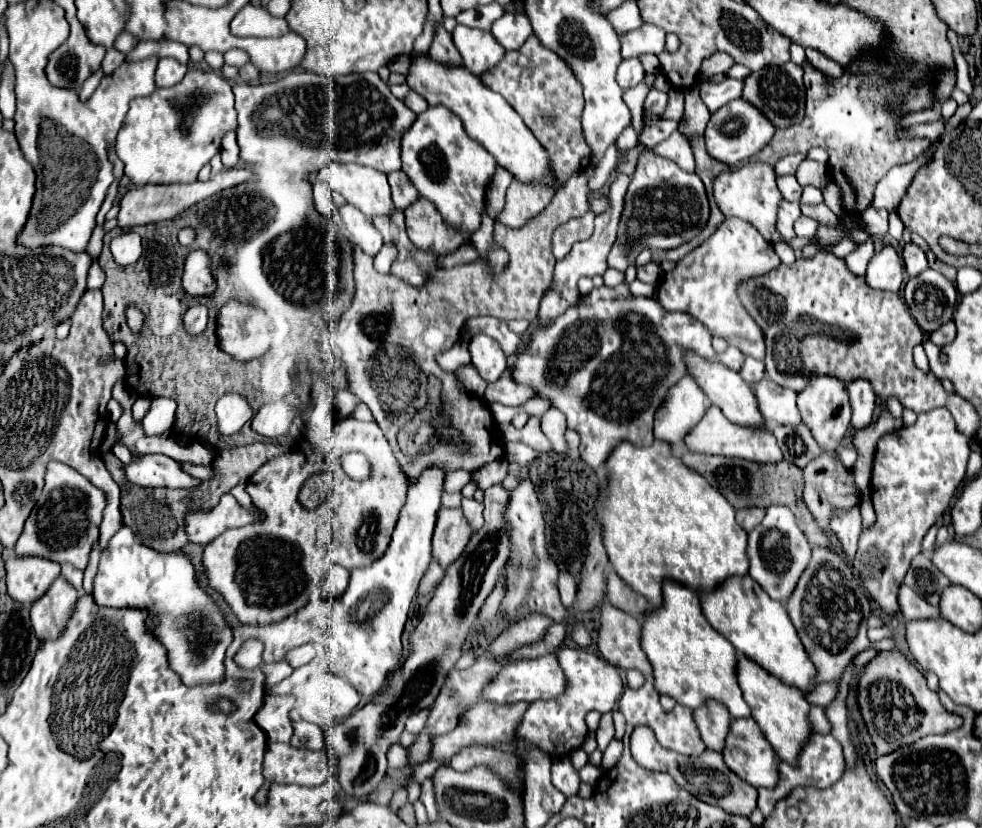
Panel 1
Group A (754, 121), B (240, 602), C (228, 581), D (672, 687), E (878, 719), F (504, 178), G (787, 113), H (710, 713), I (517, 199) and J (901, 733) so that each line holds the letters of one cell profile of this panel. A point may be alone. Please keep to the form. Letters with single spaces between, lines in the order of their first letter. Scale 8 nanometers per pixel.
A
B C
D
E J
F
G
H
I

